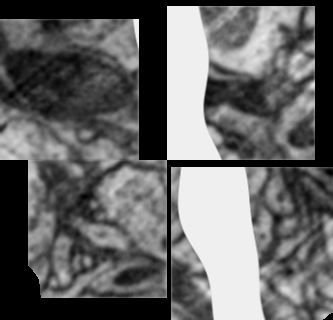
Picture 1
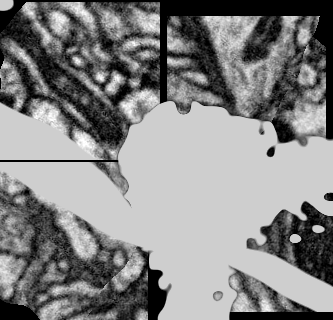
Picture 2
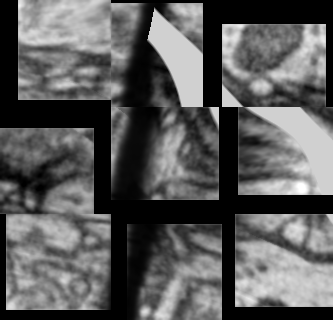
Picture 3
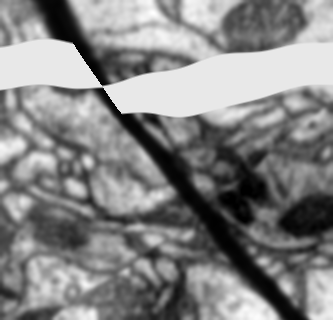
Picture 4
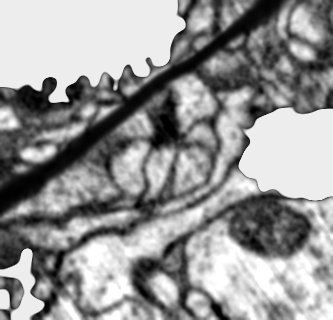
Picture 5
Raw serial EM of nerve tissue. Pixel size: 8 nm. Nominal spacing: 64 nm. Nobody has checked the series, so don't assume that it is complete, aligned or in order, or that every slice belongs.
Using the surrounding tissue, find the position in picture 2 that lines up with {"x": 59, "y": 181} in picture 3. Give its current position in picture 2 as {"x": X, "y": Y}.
{"x": 138, "y": 92}

